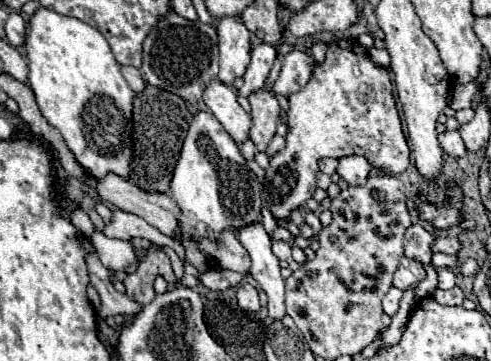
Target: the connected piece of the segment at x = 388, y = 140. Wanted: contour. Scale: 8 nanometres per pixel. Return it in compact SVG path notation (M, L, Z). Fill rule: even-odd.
M337 39L327 45L327 55L317 63L309 83L289 97L287 145L275 153L267 167L263 205L273 217L287 217L311 199L315 191L317 163L323 157L363 155L373 169L399 175L409 167L409 147L395 107L387 69L375 65L357 39Z

